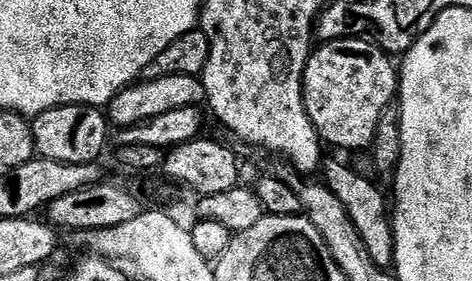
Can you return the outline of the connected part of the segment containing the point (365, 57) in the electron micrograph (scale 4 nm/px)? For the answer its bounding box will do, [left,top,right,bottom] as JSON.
[304,38,398,149]

